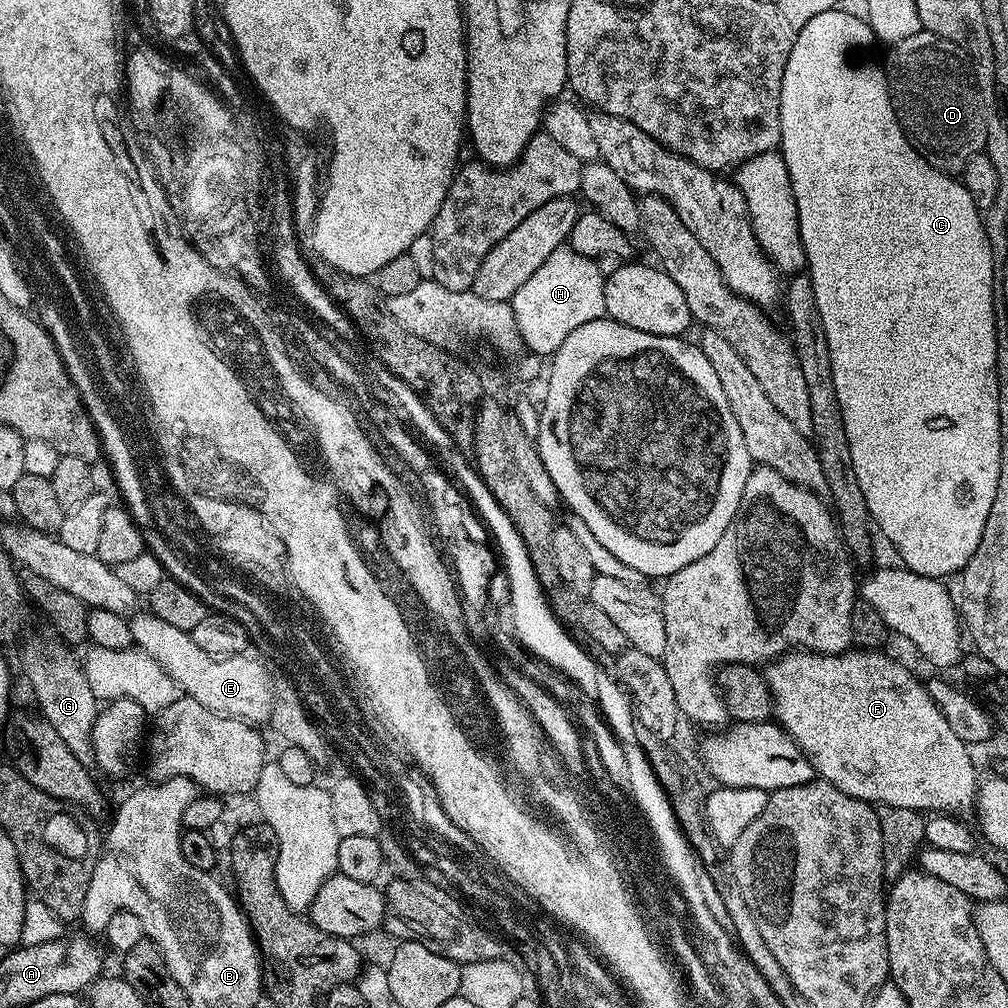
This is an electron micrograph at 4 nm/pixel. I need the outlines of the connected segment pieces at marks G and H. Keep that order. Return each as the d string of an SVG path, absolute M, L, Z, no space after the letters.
M47 635L32 636L25 642L24 649L20 652L20 664L24 667L24 676L28 679L29 686L32 687L32 696L36 699L37 706L35 705L35 707L38 709L39 715L44 716L46 722L50 722L50 726L54 726L54 730L58 730L62 742L66 742L66 746L70 746L74 758L78 758L78 762L88 766L94 760L92 755L92 731L96 721L98 701L94 690L90 690L90 682L86 682L86 674L81 661L78 656L72 653L75 651L55 635Z
M565 246L554 250L512 296L514 322L518 324L525 349L541 358L551 357L586 322L603 320L606 316L604 276L599 273L595 259L578 254L576 249Z

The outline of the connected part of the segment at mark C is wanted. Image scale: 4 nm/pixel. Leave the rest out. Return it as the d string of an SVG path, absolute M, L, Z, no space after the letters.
M839 7L826 10L826 14L818 14L818 18L810 18L806 26L802 26L795 33L790 50L790 58L786 62L786 70L782 78L782 94L780 95L780 147L786 170L792 176L792 193L794 202L798 210L798 226L802 234L802 246L808 259L806 271L812 279L814 288L814 299L818 302L818 311L821 314L822 326L825 330L826 344L829 347L830 366L833 367L834 389L837 390L838 402L841 404L842 422L845 423L846 442L850 444L851 460L854 462L854 478L858 478L858 486L862 486L862 498L866 498L866 506L871 523L896 547L896 552L900 555L899 563L903 567L910 569L919 576L935 576L937 578L955 577L963 573L964 567L974 558L974 550L978 550L978 542L982 542L982 526L986 526L986 514L990 514L990 506L994 503L994 490L998 490L998 474L1000 473L1000 411L998 410L998 378L996 377L996 351L998 342L996 341L996 314L998 311L998 293L993 290L994 282L998 278L998 266L992 260L992 247L990 238L986 238L984 229L984 218L974 206L974 198L970 198L970 190L955 176L948 176L942 170L930 166L918 150L908 139L904 137L904 131L900 129L900 122L896 118L896 111L892 109L892 99L888 93L888 82L886 72L883 67L876 65L876 60L872 57L872 44L874 37L872 27L868 25L867 19L863 15L855 16L852 12L840 12Z

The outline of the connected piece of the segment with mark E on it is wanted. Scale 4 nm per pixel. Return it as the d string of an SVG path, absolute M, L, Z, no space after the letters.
M140 610L131 617L132 642L139 651L145 652L170 678L175 682L177 689L183 695L194 698L194 702L202 702L206 710L214 710L214 714L229 716L235 720L244 720L253 726L264 726L271 721L272 703L276 700L276 688L272 684L272 676L264 664L259 664L252 654L241 654L239 656L211 656L194 642L191 632L178 630L178 626L170 626L170 622L162 622L154 613Z

